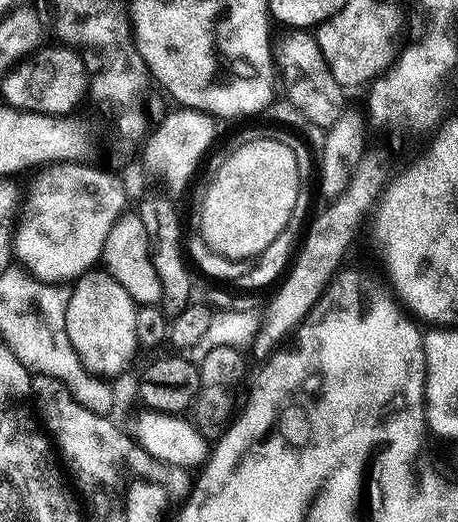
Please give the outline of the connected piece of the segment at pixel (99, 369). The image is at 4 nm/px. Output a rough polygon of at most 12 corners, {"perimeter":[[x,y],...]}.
{"perimeter":[[110,272],[73,281],[68,338],[95,376],[140,352],[137,309]]}

